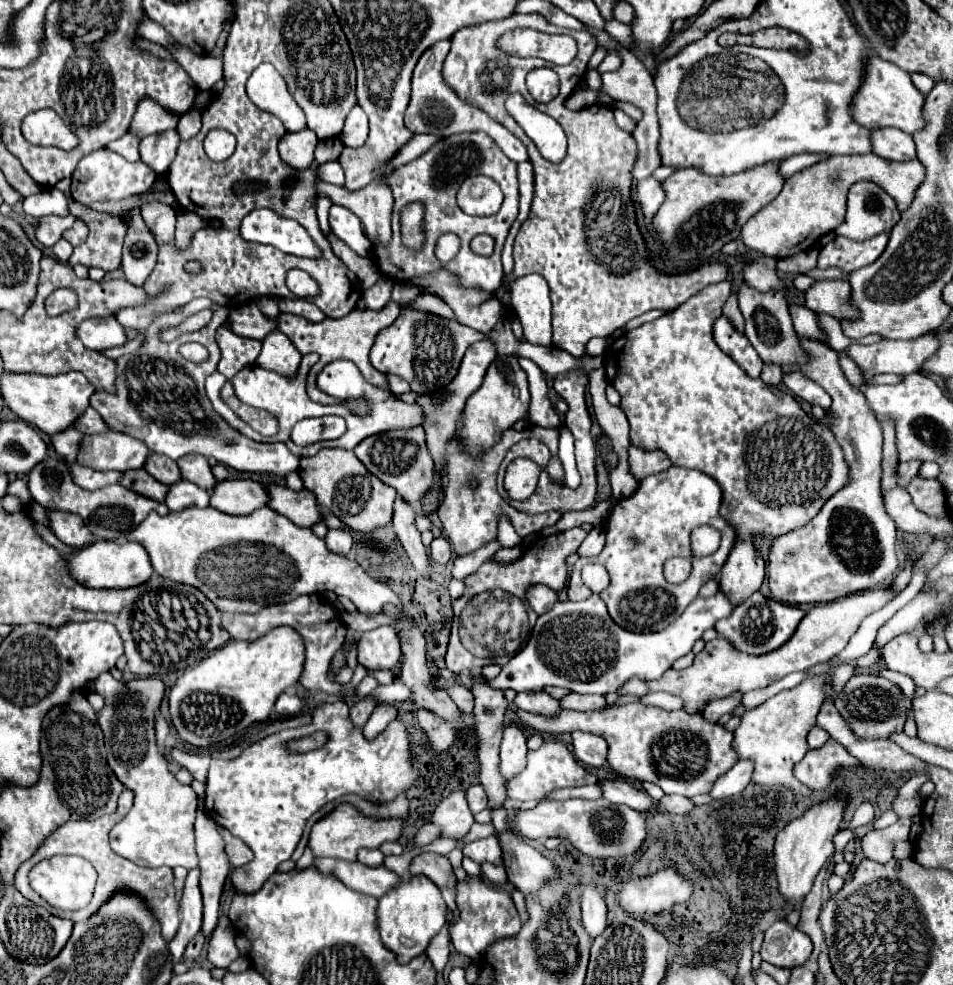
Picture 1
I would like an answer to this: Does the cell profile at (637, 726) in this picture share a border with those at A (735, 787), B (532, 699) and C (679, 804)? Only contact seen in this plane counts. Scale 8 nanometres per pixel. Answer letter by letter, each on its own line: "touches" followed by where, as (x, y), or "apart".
A: touches (721, 774)
B: touches (537, 712)
C: touches (678, 794)

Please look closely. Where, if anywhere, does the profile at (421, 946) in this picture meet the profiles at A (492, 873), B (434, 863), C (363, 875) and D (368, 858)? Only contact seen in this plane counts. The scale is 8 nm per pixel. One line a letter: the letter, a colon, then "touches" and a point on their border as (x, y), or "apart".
A: apart
B: touches (427, 877)
C: touches (392, 889)
D: apart

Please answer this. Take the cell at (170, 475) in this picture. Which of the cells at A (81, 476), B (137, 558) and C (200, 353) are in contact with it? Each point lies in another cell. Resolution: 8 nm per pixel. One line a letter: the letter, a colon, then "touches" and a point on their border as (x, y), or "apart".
A: apart
B: apart
C: apart

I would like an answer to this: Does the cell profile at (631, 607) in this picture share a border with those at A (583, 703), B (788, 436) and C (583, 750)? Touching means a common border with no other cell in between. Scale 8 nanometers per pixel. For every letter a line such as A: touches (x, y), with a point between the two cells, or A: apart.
A: apart
B: touches (720, 490)
C: apart

